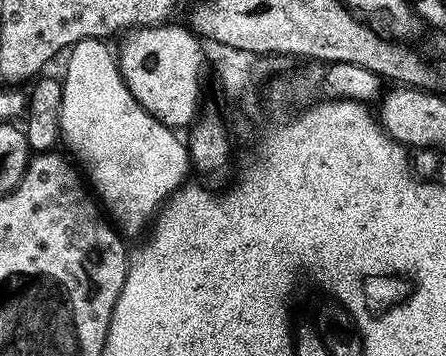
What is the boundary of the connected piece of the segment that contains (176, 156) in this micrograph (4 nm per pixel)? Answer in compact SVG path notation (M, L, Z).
M87 38L81 42L77 42L72 46L67 53L69 57L65 65L65 75L61 77L62 82L62 105L61 105L61 131L64 144L67 143L70 149L83 161L82 166L87 169L88 178L92 183L96 196L102 201L104 208L108 211L108 214L114 219L114 217L121 223L119 224L120 230L128 236L137 234L142 228L143 230L148 226L148 223L152 220L152 217L158 212L159 207L166 202L168 196L176 190L176 188L183 185L188 178L187 173L191 171L189 150L188 146L176 136L178 135L172 128L165 126L164 123L157 121L150 113L148 113L140 105L136 98L133 97L128 87L123 81L123 75L120 73L118 60L114 50L110 49L111 46L106 40Z

